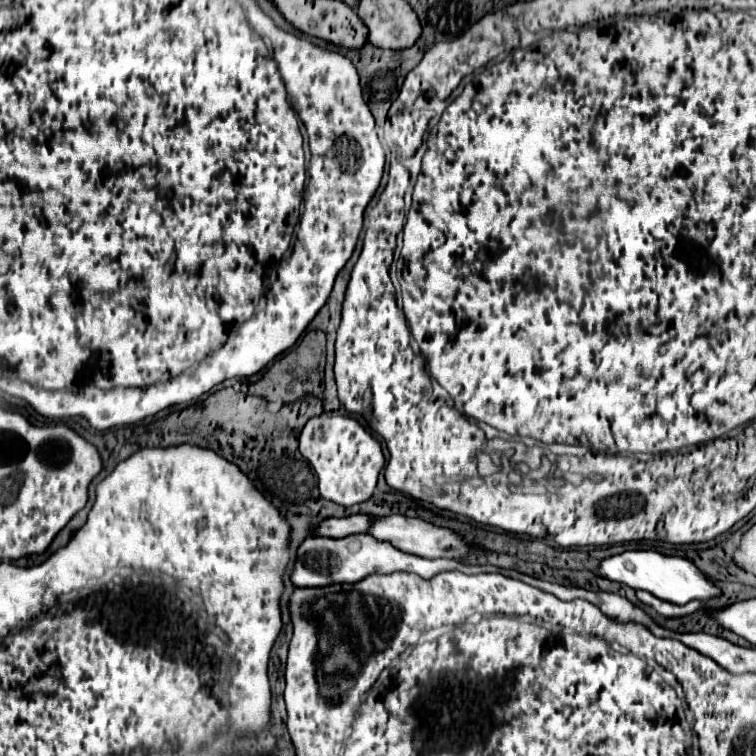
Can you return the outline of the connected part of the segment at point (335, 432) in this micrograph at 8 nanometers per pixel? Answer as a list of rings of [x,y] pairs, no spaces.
[[[317,415],[307,421],[299,437],[299,451],[311,463],[319,479],[321,497],[337,505],[355,505],[367,501],[377,485],[379,471],[385,465],[381,443],[373,439],[359,421],[347,415]]]

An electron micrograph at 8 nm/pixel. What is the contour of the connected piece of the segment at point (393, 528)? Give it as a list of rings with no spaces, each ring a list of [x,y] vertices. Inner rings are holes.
[[[405,515],[375,517],[371,521],[369,529],[367,529],[367,535],[371,535],[377,541],[387,541],[393,547],[397,547],[405,553],[413,553],[413,555],[419,555],[419,557],[425,557],[425,559],[439,559],[439,557],[459,559],[459,555],[463,555],[463,551],[469,551],[469,545],[459,535],[455,535],[453,531],[443,529],[443,527],[435,527],[427,521],[411,519],[411,517],[405,517]]]

